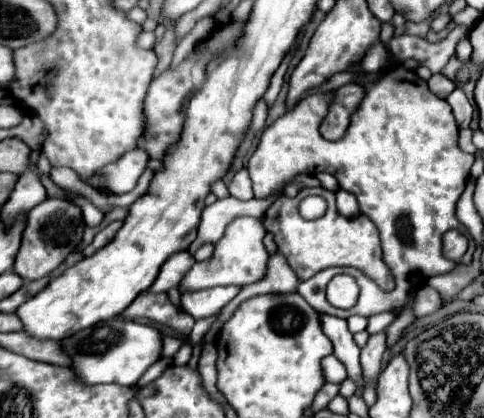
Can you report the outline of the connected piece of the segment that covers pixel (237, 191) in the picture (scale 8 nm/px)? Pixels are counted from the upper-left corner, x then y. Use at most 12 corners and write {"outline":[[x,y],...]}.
{"outline":[[246,167],[228,185],[232,197],[248,201],[254,197]]}

